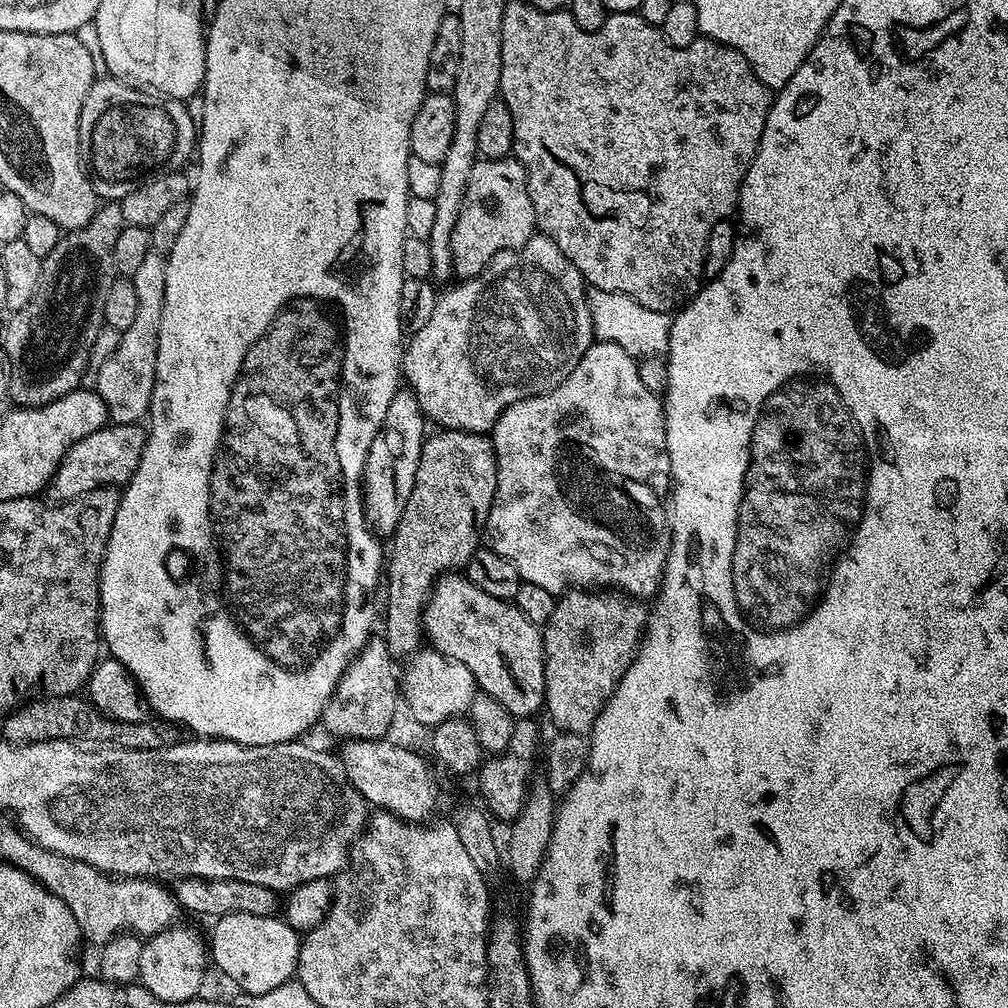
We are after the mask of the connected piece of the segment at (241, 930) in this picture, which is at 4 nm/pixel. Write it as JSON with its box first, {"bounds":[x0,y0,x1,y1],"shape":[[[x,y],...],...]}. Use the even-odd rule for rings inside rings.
{"bounds":[210,914,301,994],"shape":[[[234,914],[221,916],[215,921],[210,936],[210,956],[234,983],[241,993],[266,994],[296,975],[300,957],[301,937],[287,920],[276,916]]]}

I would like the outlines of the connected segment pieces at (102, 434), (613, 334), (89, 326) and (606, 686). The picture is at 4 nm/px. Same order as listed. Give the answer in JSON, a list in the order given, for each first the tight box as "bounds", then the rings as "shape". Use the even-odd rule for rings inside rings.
[{"bounds":[50,424,145,501],"shape":[[[112,424],[82,438],[64,455],[58,470],[52,475],[50,493],[53,501],[73,500],[92,488],[127,484],[134,470],[138,470],[138,462],[142,462],[145,435],[140,424]]]},{"bounds":[588,288,672,358],"shape":[[[588,288],[588,305],[590,306],[590,322],[592,335],[597,341],[614,342],[614,346],[622,346],[626,354],[637,358],[643,356],[663,357],[668,351],[668,339],[672,329],[672,316],[666,312],[650,310],[642,306],[642,302],[634,302],[621,292]]]},{"bounds":[4,202,125,408],"shape":[[[104,202],[97,207],[94,218],[90,218],[90,222],[81,228],[73,228],[65,231],[60,237],[58,246],[54,246],[54,250],[50,250],[50,254],[42,257],[40,262],[40,277],[38,278],[38,286],[34,298],[30,302],[26,302],[26,306],[22,306],[22,310],[11,313],[7,318],[8,325],[4,328],[4,356],[7,361],[8,377],[10,378],[10,394],[12,395],[13,405],[21,408],[40,408],[43,404],[54,402],[58,398],[62,398],[66,394],[70,394],[75,388],[81,387],[84,371],[90,368],[90,357],[92,355],[92,347],[98,338],[101,328],[105,327],[104,322],[104,303],[106,302],[106,290],[110,290],[112,283],[118,279],[116,263],[114,262],[114,242],[118,242],[118,234],[120,229],[125,227],[122,218],[122,210],[119,203]]]},{"bounds":[542,590,650,734],"shape":[[[569,590],[559,597],[554,606],[554,614],[550,614],[547,624],[543,625],[542,635],[544,638],[544,665],[546,666],[546,682],[544,683],[544,708],[548,716],[557,725],[561,732],[579,732],[581,734],[591,733],[598,714],[606,706],[606,702],[614,694],[614,690],[620,685],[620,679],[626,674],[631,666],[632,659],[636,657],[636,650],[644,638],[644,630],[650,615],[649,609],[643,608],[639,599],[627,594],[601,594],[596,590]]]}]

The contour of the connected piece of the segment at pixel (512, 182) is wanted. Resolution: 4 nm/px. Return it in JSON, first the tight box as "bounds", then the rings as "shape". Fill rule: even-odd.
{"bounds":[452,158,537,280],"shape":[[[515,158],[503,160],[477,159],[470,170],[470,182],[466,186],[466,194],[462,202],[462,210],[458,210],[458,222],[454,224],[452,235],[452,271],[460,280],[468,280],[492,261],[497,254],[511,248],[522,247],[537,231],[534,206],[528,193],[528,175]]]}

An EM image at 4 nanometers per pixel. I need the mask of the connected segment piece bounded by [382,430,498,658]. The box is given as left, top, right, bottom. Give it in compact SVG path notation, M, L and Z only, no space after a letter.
M440 430L437 431L437 436L429 435L427 439L424 441L424 445L421 448L421 460L418 462L418 470L414 477L414 486L413 489L410 491L410 498L406 502L405 509L402 510L401 520L397 524L397 528L395 530L394 535L391 537L392 541L392 548L390 544L390 551L387 553L386 556L386 588L388 584L388 609L383 609L382 612L382 628L384 624L384 632L382 632L382 638L388 643L388 649L390 650L390 654L394 658L401 658L400 656L404 656L404 658L411 657L412 653L417 651L421 647L422 641L425 639L424 633L424 609L428 602L428 597L432 594L432 589L436 586L437 580L440 579L441 576L445 574L452 574L455 573L457 570L463 569L465 565L468 563L468 559L476 553L477 548L481 547L482 544L482 537L485 535L486 529L488 527L488 515L490 514L490 506L494 502L494 494L496 493L496 487L498 486L498 466L496 465L496 447L492 445L492 438L491 435L485 434L483 432L454 432L451 430Z

